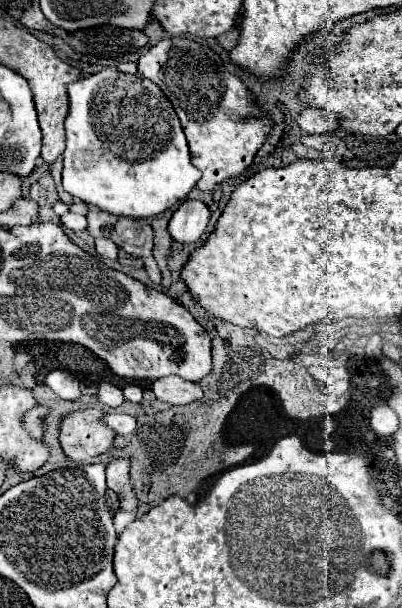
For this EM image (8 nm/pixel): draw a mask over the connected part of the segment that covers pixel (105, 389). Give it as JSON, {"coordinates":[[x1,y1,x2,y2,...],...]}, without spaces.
{"coordinates":[[104,382,104,384,98,386,98,400,106,408,118,408,124,402,124,394,122,394,122,390,118,386]]}

